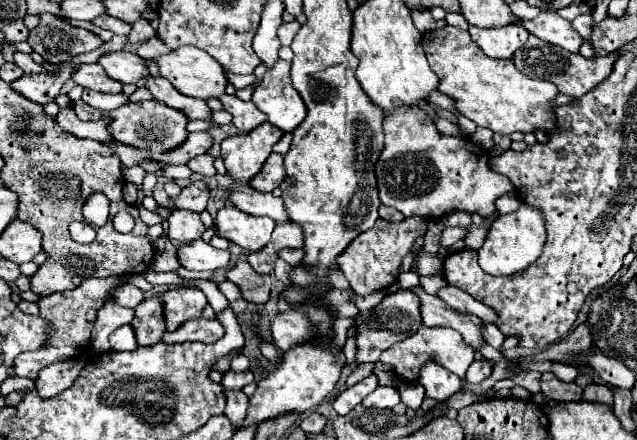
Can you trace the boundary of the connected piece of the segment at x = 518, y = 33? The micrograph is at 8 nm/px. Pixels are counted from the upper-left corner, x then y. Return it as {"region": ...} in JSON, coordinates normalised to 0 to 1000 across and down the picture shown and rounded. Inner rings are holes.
{"region":[[[805,52],[780,66],[736,61],[739,89],[774,134],[805,134],[808,116],[830,89],[830,70],[818,52]]]}

